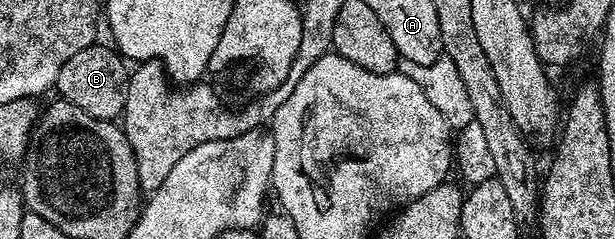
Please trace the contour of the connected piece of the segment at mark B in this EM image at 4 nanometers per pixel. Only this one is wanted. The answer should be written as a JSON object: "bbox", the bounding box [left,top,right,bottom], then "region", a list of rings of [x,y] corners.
{"bbox":[56,43,131,121],"region":[[[95,43],[84,47],[84,51],[76,51],[76,55],[72,55],[72,59],[68,59],[64,67],[60,67],[56,93],[61,100],[80,107],[80,111],[96,119],[114,121],[121,118],[124,111],[131,70],[121,53],[115,51],[109,44],[108,46],[102,44]]]}

